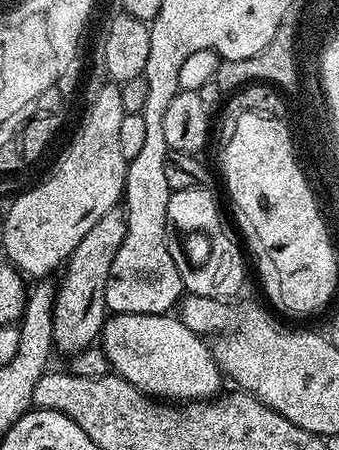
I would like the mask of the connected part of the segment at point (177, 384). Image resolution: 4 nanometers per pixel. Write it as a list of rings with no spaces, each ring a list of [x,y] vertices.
[[[149,313],[113,314],[106,319],[99,342],[114,373],[149,397],[186,402],[207,400],[220,393],[223,375],[210,345],[200,335],[191,332],[180,317]]]

